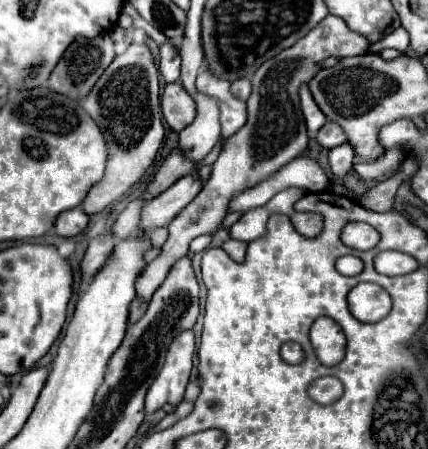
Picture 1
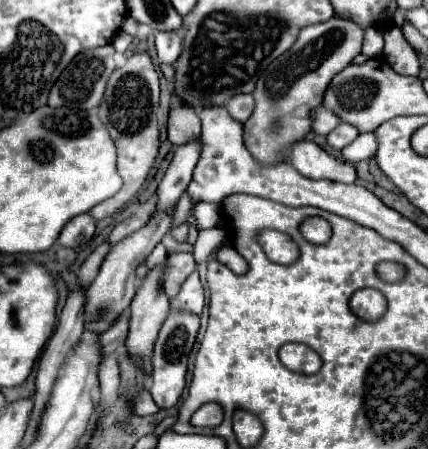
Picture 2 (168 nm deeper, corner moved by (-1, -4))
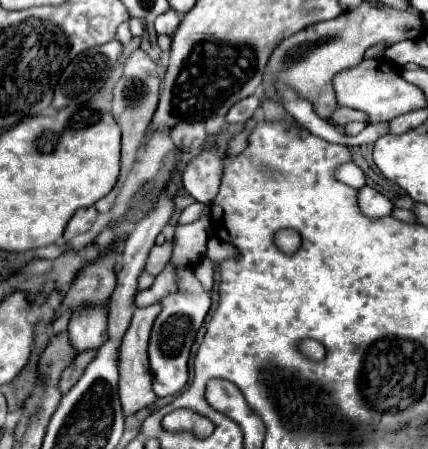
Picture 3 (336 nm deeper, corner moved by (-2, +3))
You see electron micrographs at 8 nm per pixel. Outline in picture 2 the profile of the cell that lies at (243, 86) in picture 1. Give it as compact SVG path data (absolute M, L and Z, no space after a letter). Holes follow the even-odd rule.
M244 93L244 95L234 95L228 103L226 103L226 109L230 111L230 115L234 117L234 119L238 119L238 121L246 121L250 115L252 115L252 111L254 111L254 99L252 99L252 95L248 95L248 93Z

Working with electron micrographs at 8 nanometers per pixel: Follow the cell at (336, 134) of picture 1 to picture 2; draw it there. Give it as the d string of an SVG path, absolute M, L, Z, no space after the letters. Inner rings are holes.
M340 123L334 131L330 131L330 133L326 135L326 141L328 141L328 145L330 145L332 149L342 149L342 147L350 145L356 137L358 137L358 131L356 131L352 125Z

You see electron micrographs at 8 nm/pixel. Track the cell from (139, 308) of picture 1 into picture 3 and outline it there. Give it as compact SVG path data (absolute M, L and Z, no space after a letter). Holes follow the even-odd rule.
M81 352L81 356L77 356L63 372L61 372L61 380L59 380L59 390L61 394L69 392L69 388L79 380L79 376L83 374L83 370L87 368L87 364L95 358L95 352Z

